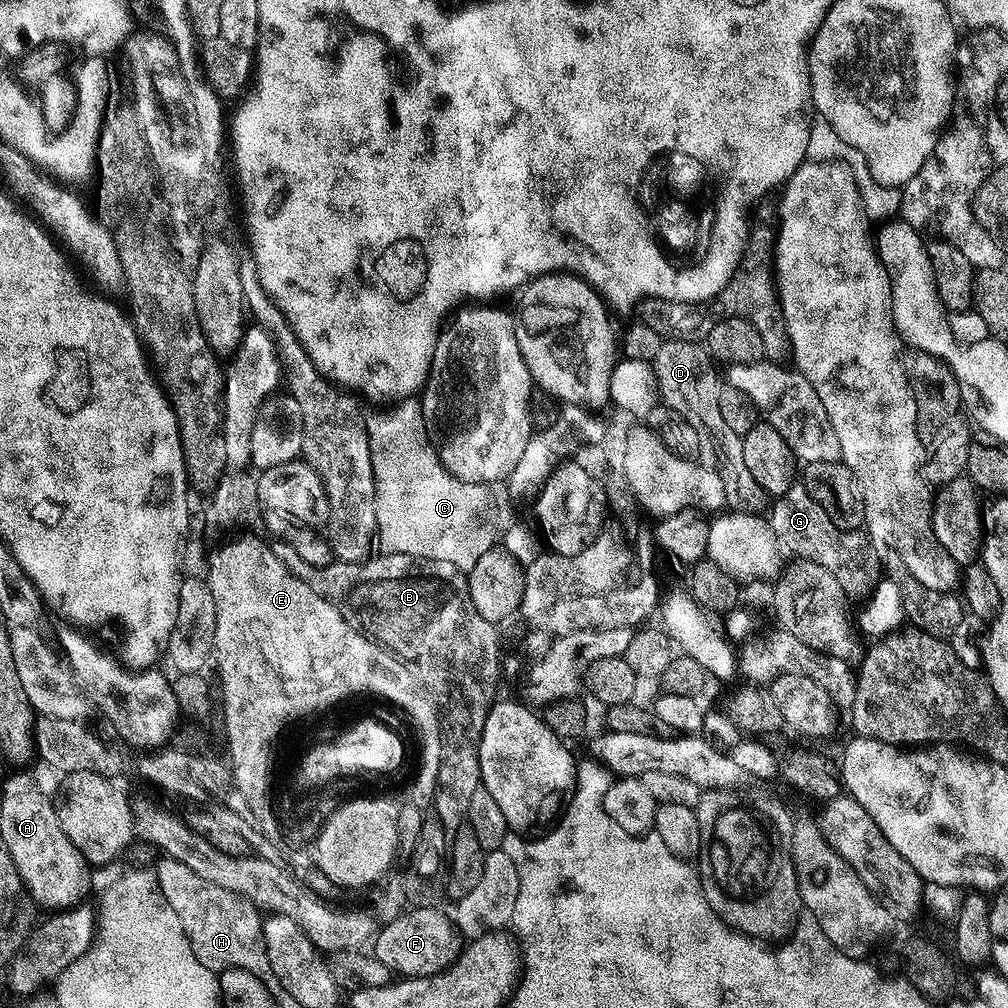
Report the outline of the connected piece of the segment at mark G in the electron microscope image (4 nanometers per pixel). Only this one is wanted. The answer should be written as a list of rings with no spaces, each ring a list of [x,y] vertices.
[[[800,482],[793,483],[791,488],[771,501],[771,512],[770,523],[774,534],[793,557],[826,566],[853,601],[860,602],[872,595],[882,579],[882,556],[880,560],[876,553],[877,545],[867,531],[834,526],[834,522],[830,522],[830,514],[826,514],[826,510],[810,498]]]

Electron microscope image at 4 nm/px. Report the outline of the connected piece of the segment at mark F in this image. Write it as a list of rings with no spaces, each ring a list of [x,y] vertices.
[[[413,907],[408,911],[390,919],[392,921],[385,928],[383,925],[377,931],[370,944],[371,955],[376,956],[378,962],[382,962],[394,974],[404,978],[437,976],[460,957],[462,937],[456,930],[453,917],[440,912],[439,907]]]

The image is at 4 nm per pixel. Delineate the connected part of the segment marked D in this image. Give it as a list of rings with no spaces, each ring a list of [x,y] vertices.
[[[664,340],[656,359],[651,361],[651,366],[656,372],[657,390],[663,407],[676,409],[682,414],[682,418],[689,420],[701,433],[708,435],[709,432],[712,435],[716,452],[720,455],[718,471],[727,507],[733,512],[763,513],[769,507],[770,497],[758,484],[754,474],[750,474],[746,458],[742,458],[742,437],[734,434],[734,430],[730,430],[730,426],[722,422],[722,414],[718,410],[718,394],[722,380],[721,377],[720,380],[716,377],[717,365],[713,357],[699,343],[691,340]]]

